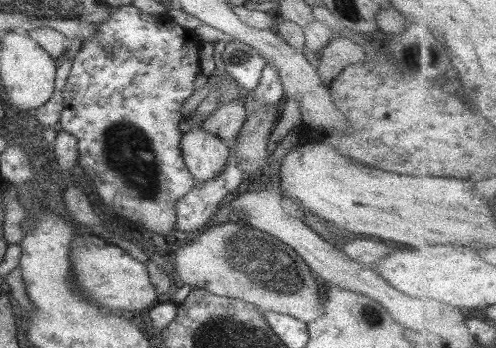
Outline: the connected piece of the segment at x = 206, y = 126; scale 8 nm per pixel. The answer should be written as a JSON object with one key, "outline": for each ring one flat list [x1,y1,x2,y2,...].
{"outline":[[232,101,210,113,201,128,229,145,240,132,245,118,246,110,242,104]]}

